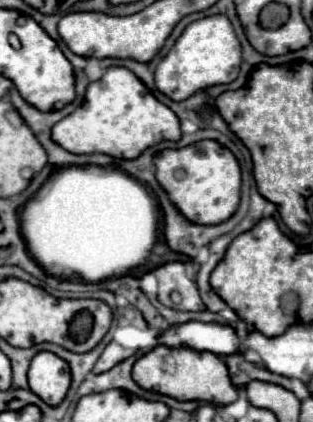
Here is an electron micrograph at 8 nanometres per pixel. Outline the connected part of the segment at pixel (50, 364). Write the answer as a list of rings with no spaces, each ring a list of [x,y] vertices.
[[[41,351],[33,357],[29,367],[29,387],[47,405],[59,405],[67,395],[69,383],[71,371],[67,361],[49,351]]]

